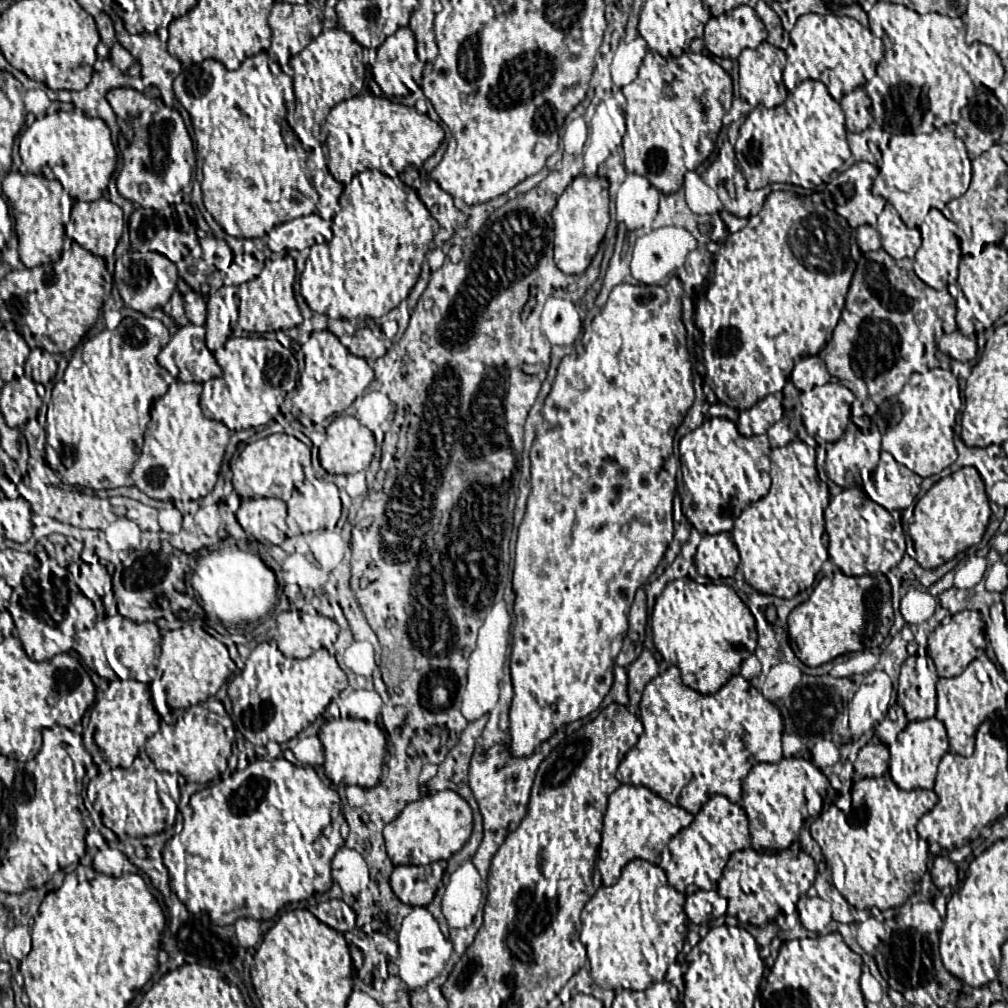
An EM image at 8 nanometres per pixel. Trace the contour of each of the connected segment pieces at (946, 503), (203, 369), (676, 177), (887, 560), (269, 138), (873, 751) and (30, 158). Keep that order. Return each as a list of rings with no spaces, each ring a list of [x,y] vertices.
[[[962,467],[960,471],[940,479],[917,501],[914,521],[908,527],[908,535],[912,537],[916,549],[916,561],[924,569],[934,569],[952,559],[956,553],[978,545],[988,527],[990,515],[992,511],[988,507],[984,481],[974,467]]]
[[[184,325],[160,351],[158,363],[180,381],[204,383],[222,375],[214,355],[204,343],[204,327]]]
[[[646,53],[638,77],[622,87],[626,97],[626,133],[622,139],[624,167],[642,175],[664,195],[672,195],[684,183],[684,173],[694,171],[714,151],[722,117],[733,100],[730,75],[702,53],[660,57]]]
[[[856,487],[854,489],[844,489],[842,493],[834,495],[830,499],[830,505],[824,509],[824,521],[826,521],[826,533],[830,537],[830,543],[828,543],[830,559],[836,567],[842,569],[844,575],[888,573],[904,557],[906,545],[904,545],[902,529],[896,525],[894,517],[884,507],[878,507],[878,503],[870,503],[870,499],[866,499],[866,493],[862,489],[856,489]]]
[[[266,51],[246,59],[236,71],[228,71],[220,61],[206,59],[198,65],[198,69],[184,69],[174,79],[174,93],[192,117],[196,154],[202,157],[201,189],[204,205],[212,213],[216,223],[228,235],[238,239],[264,237],[272,227],[280,223],[316,213],[318,203],[318,193],[304,175],[308,154],[300,145],[296,133],[286,123],[285,101],[296,101],[293,80],[282,71],[277,62],[274,61],[274,71],[270,69],[269,63]]]
[[[871,740],[859,750],[853,767],[854,771],[864,778],[878,778],[888,771],[889,761],[888,747]]]
[[[80,109],[56,111],[36,119],[20,137],[20,155],[28,173],[45,174],[42,176],[46,179],[60,181],[70,197],[80,201],[100,199],[116,169],[116,149],[110,129],[102,119],[87,117]]]

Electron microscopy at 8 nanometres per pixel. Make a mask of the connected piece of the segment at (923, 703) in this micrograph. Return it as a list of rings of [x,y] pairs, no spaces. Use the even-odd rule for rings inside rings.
[[[910,655],[902,663],[898,678],[897,703],[904,707],[910,721],[928,719],[936,713],[936,691],[922,691],[916,671],[916,657]]]

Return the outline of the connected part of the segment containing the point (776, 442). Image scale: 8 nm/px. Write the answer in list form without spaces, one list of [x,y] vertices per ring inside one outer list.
[[[786,421],[774,423],[774,425],[768,429],[767,435],[772,448],[784,447],[786,443],[790,443],[790,441],[796,439],[796,431],[792,431]]]

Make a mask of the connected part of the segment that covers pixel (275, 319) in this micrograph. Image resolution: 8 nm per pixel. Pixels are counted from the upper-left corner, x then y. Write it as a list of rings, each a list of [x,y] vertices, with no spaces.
[[[286,254],[284,257],[269,258],[265,261],[264,271],[238,287],[238,323],[244,331],[254,333],[276,332],[290,329],[302,323],[300,309],[296,305],[293,285],[296,278],[296,265],[294,259]]]

